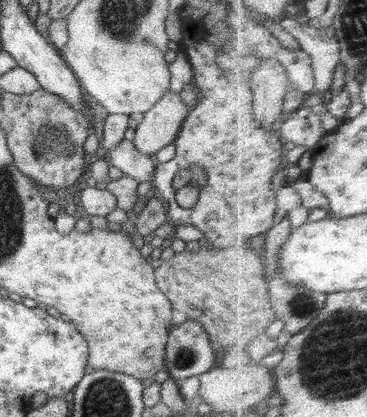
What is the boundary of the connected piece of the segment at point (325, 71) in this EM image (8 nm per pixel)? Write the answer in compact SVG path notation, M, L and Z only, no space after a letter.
M293 17L283 19L280 24L310 53L317 79L314 89L317 91L316 97L319 97L319 100L326 99L335 81L337 67L342 63L343 49L335 25L312 30L308 24L299 23Z

